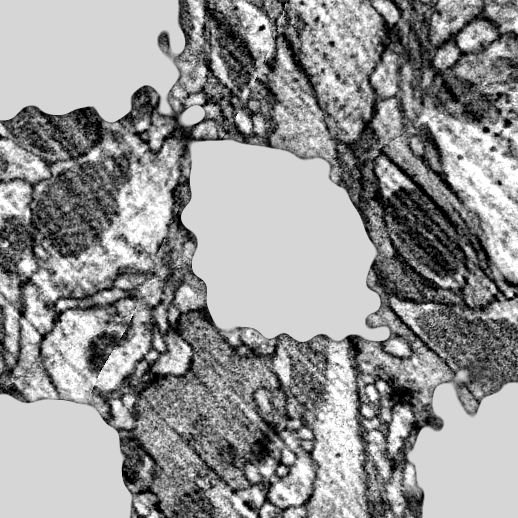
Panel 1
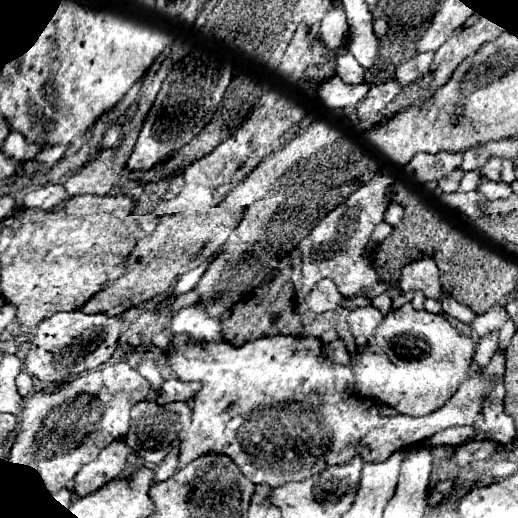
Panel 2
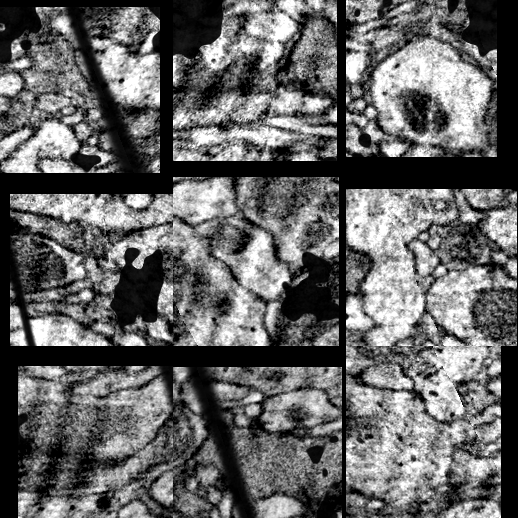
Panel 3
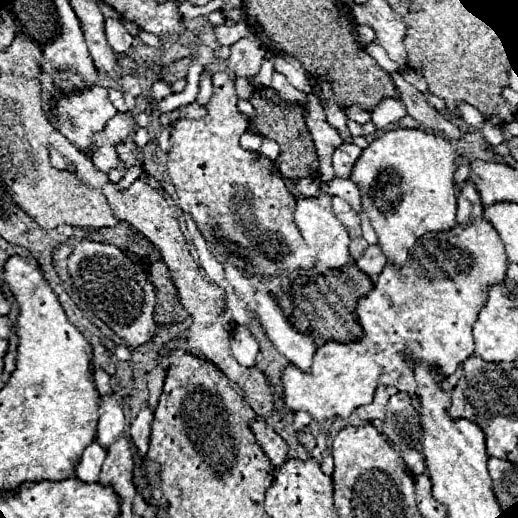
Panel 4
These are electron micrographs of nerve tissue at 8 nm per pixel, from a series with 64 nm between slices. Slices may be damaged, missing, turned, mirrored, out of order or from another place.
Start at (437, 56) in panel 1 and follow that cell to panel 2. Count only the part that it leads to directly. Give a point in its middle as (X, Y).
(14, 145)

